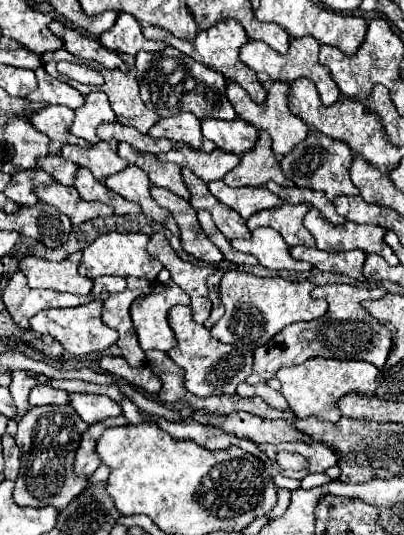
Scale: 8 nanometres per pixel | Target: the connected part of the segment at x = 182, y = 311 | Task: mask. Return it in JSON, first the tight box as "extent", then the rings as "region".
{"extent":[167,305,253,397],"region":[[[175,305],[169,313],[169,325],[175,331],[177,345],[167,353],[181,369],[185,369],[185,387],[195,393],[197,397],[207,395],[233,395],[237,385],[243,383],[251,375],[253,357],[243,355],[243,361],[229,361],[235,347],[227,343],[219,343],[211,337],[209,329],[195,323],[191,319],[191,307],[187,305]]]}

